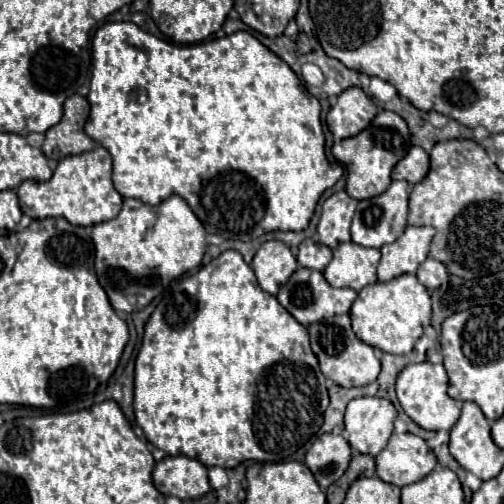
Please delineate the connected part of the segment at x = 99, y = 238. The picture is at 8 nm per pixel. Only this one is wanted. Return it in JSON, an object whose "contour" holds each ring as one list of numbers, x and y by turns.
{"contour":[[171,196,159,206,125,198,119,216,95,224,91,238,95,244,95,272,99,284,117,312,137,312,145,308,171,280,199,268,207,248,205,228,181,196]]}

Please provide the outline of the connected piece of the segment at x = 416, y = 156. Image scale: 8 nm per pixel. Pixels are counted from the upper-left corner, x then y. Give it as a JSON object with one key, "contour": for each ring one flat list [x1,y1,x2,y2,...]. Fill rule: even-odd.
{"contour":[[411,146,409,152,393,168,391,178,417,184,427,176,427,172,429,172,429,154,421,146]]}

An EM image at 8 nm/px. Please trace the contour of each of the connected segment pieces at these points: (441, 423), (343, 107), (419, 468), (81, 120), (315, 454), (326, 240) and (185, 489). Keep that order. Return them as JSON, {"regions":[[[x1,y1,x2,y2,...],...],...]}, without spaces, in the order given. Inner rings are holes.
{"regions":[[[421,362,405,366,397,376,395,390,397,390,397,400,405,410,405,414,423,430,451,430,461,414,461,402,453,400,447,394,447,372,443,364]],[[347,88,343,94,339,94,335,106,331,106,327,126,337,140,343,140,365,130,375,114,377,108,361,88]],[[393,434,385,450,375,458,377,478,399,488,425,478,437,464,435,454,415,434]],[[73,94,63,104,63,118,45,132,43,154,51,160,61,160,71,154,83,154,95,148,95,142,83,132,89,116,87,98]],[[337,434,319,436,305,454,305,464,323,490,327,490,333,482,343,476,349,466,349,460,351,446,343,436]],[[345,190,329,196,323,202,323,214,317,226,319,242,329,248,339,246,341,242,349,242,351,240,349,226,355,208,357,208,357,200,351,198]],[[165,456,153,470,153,484,163,496,191,500,205,496,211,486,207,468,189,456]]]}

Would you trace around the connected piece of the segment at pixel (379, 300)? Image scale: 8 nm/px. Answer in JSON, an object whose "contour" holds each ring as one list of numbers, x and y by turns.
{"contour":[[403,274,389,282,365,286,351,306,353,332,365,344,389,354,409,354,413,344,431,322,431,296,415,274]]}

